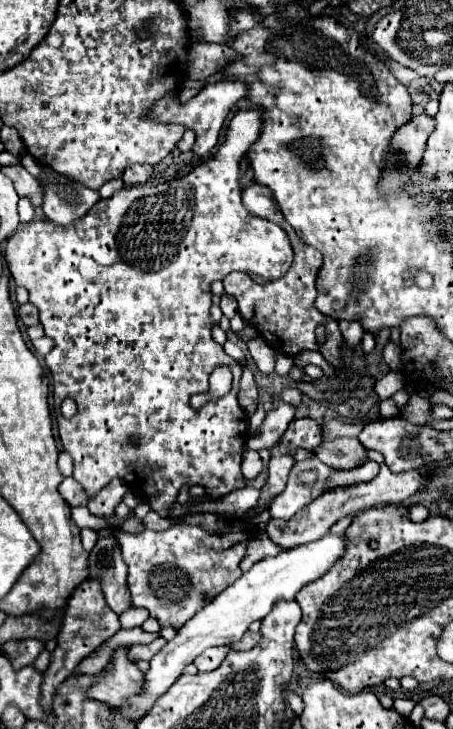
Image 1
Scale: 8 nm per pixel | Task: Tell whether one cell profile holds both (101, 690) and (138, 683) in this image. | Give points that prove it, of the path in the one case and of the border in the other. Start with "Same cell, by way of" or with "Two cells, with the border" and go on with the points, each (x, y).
Same cell, by way of (120, 689)

